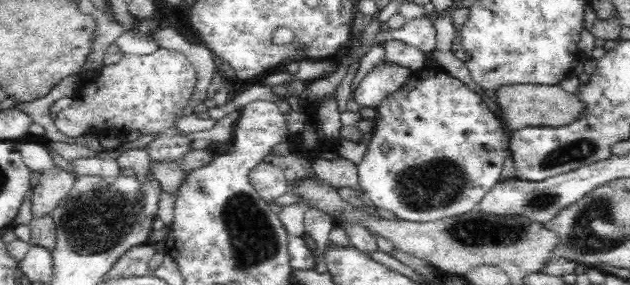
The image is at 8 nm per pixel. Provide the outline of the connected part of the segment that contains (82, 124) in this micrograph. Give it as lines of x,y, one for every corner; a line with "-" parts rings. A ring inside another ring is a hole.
157,48
149,54
124,54
119,63
103,65
90,80
81,83
78,93
73,97
73,103
57,113
56,129
67,137
81,137
95,134
102,137
110,130
118,133
129,133
131,129
139,129
144,135
153,135
155,139
145,147
151,159
156,161
177,161
191,149
192,140
179,132
175,124
181,119
177,113
191,102
193,91
197,86
197,68
189,62
185,54

